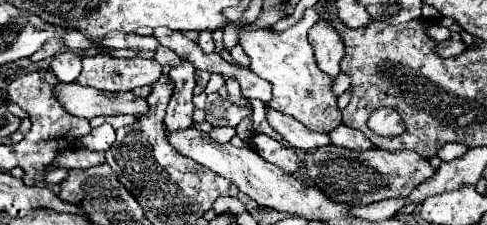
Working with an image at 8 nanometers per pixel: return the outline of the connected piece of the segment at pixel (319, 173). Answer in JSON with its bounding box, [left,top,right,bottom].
[305,147,435,205]

